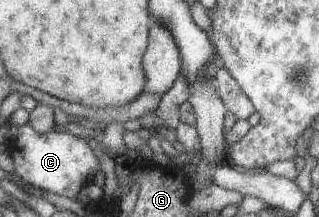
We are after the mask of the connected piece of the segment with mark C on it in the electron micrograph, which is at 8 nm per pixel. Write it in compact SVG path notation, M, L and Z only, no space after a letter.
M26 123L20 126L16 148L24 152L28 160L28 168L24 170L18 168L21 178L30 180L27 184L32 187L53 192L54 196L60 195L75 200L80 190L88 184L88 178L92 175L96 176L98 170L102 171L102 164L90 148L88 140L75 136L67 130L59 133L38 134L30 124Z

